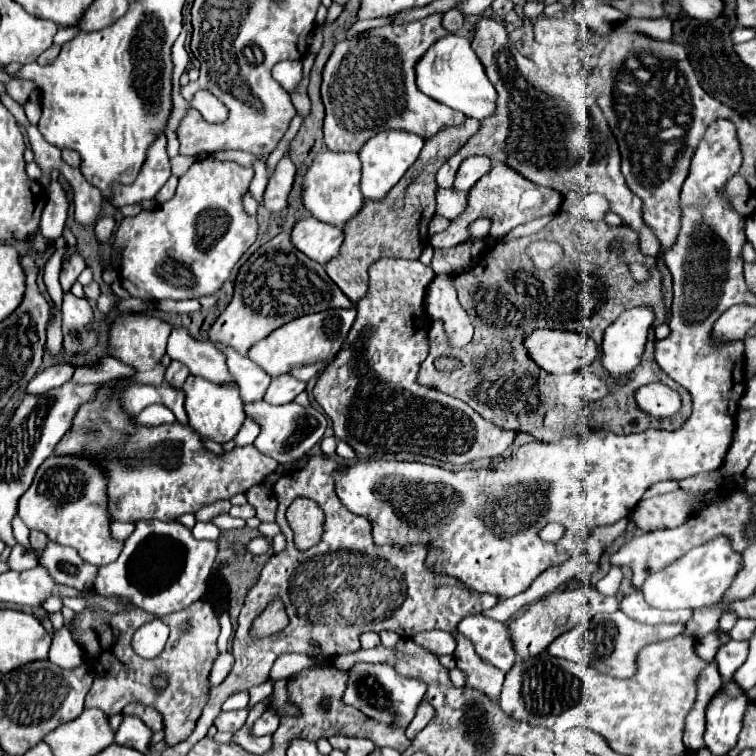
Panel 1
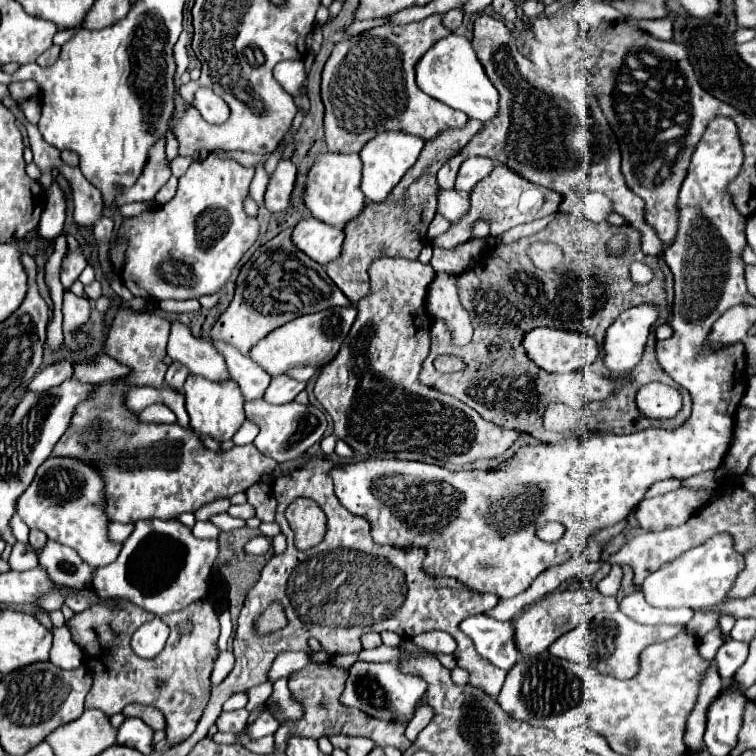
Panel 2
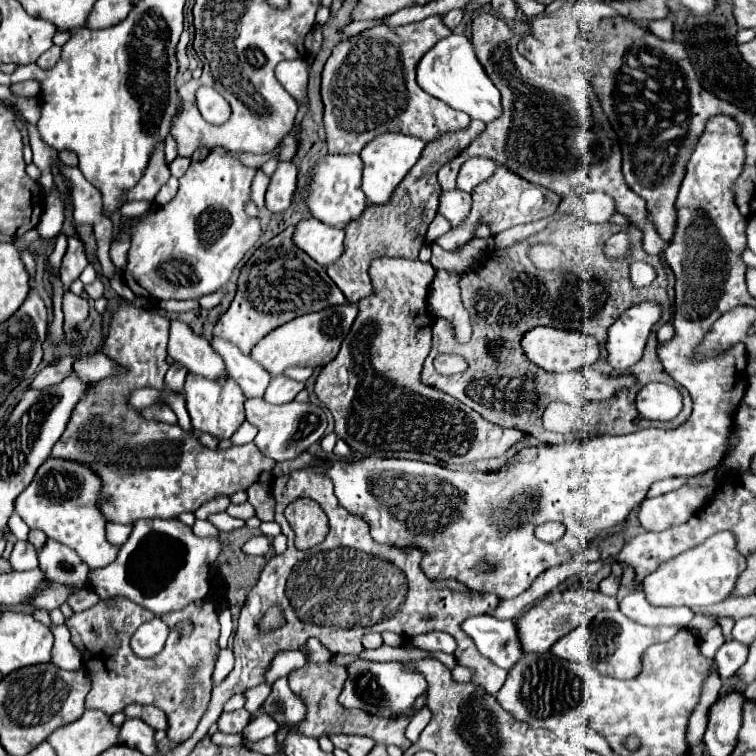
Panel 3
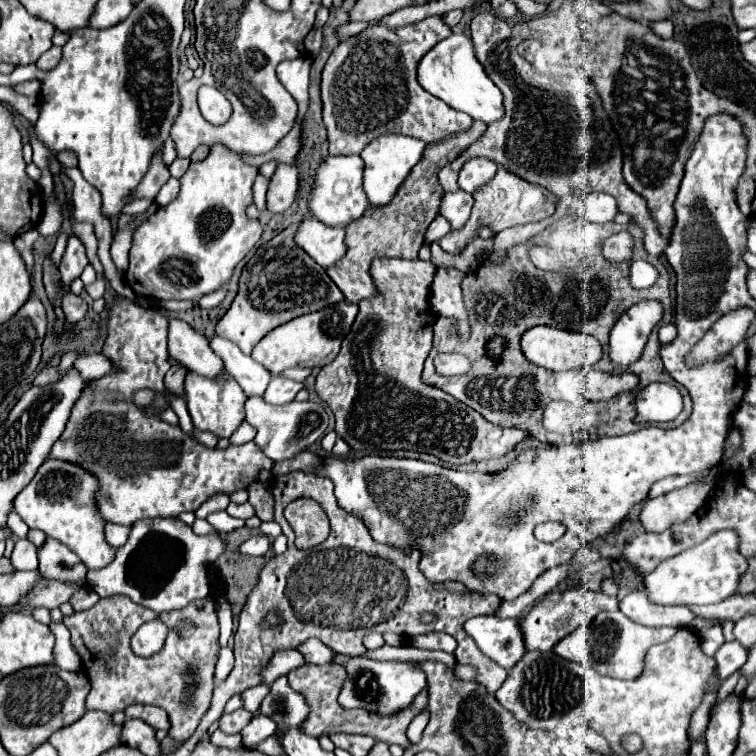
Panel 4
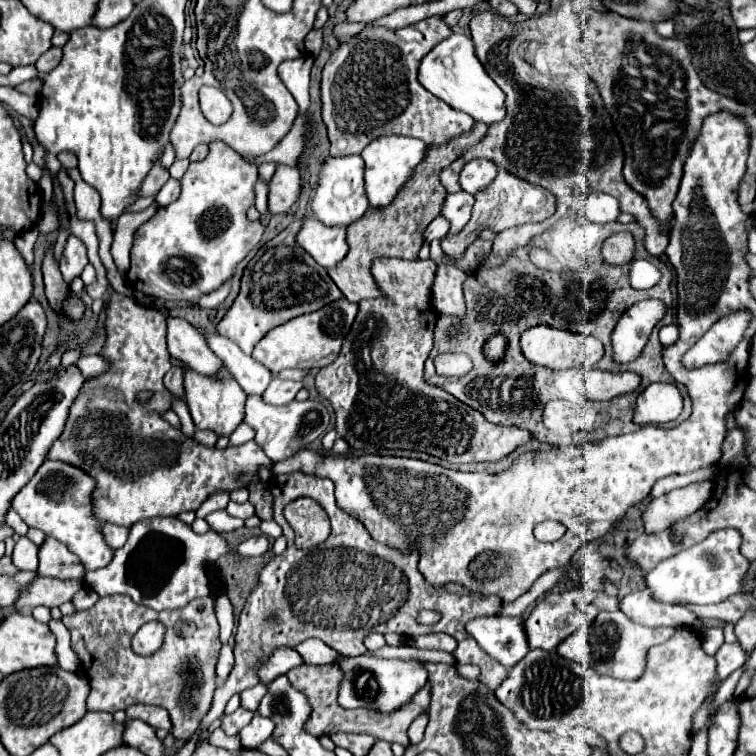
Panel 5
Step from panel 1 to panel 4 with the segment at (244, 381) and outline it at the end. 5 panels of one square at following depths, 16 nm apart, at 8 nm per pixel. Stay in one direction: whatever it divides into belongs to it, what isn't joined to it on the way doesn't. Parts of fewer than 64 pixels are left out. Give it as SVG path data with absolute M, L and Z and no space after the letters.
M212 334L212 336L208 336L208 346L222 358L228 374L242 386L246 396L264 394L264 388L268 388L272 374L262 364L258 364L252 356L246 356L228 338L220 338L220 336Z

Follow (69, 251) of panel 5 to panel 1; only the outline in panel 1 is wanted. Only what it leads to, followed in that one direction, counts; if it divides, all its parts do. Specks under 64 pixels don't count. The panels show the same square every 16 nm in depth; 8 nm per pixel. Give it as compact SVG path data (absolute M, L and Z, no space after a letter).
M76 238L72 244L68 244L70 248L74 248L74 252L62 262L62 272L60 272L60 284L62 284L62 290L68 292L70 286L76 282L76 278L80 276L80 272L86 268L86 262L84 258L78 254L76 250Z

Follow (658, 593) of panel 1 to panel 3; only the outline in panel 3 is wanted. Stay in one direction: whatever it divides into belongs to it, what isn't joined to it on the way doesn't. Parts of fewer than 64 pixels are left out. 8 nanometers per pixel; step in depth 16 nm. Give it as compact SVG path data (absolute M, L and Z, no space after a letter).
M716 532L702 544L660 564L644 578L646 598L656 606L708 606L732 594L738 576L746 570L746 558L736 550L734 532Z

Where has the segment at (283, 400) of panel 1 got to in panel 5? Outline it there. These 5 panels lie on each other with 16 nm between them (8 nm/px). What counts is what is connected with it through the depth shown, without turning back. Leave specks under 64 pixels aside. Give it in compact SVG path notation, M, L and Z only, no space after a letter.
M272 378L272 382L268 384L268 388L262 394L262 400L266 404L274 404L274 406L282 406L294 400L296 392L302 388L302 382L294 382L294 380L280 380L280 378Z

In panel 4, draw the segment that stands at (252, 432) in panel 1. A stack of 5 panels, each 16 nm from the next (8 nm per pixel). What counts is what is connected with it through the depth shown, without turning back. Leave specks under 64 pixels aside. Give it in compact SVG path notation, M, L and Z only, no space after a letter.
M240 424L238 426L238 430L234 432L234 436L230 438L230 444L246 444L246 442L250 442L250 440L254 440L254 430L252 430L252 426L250 424Z

